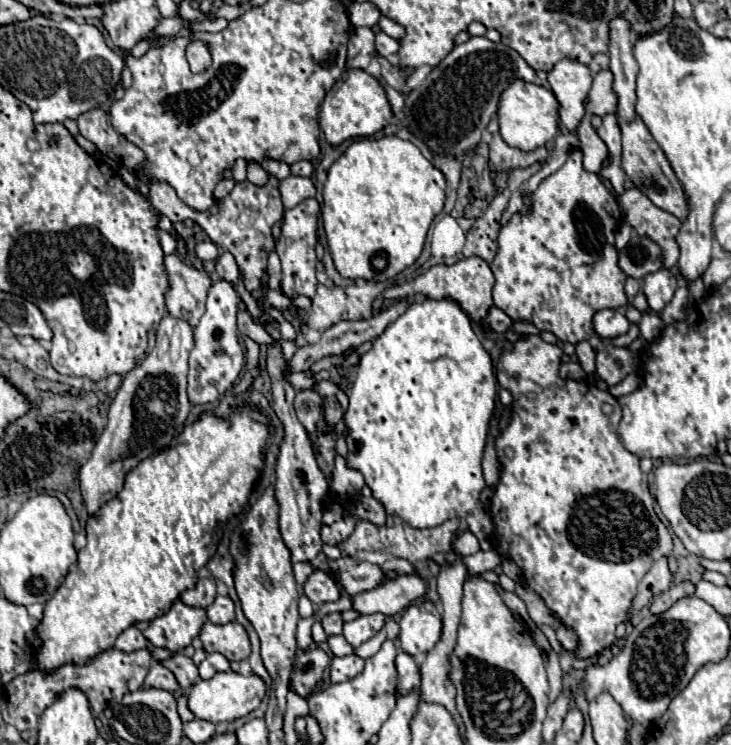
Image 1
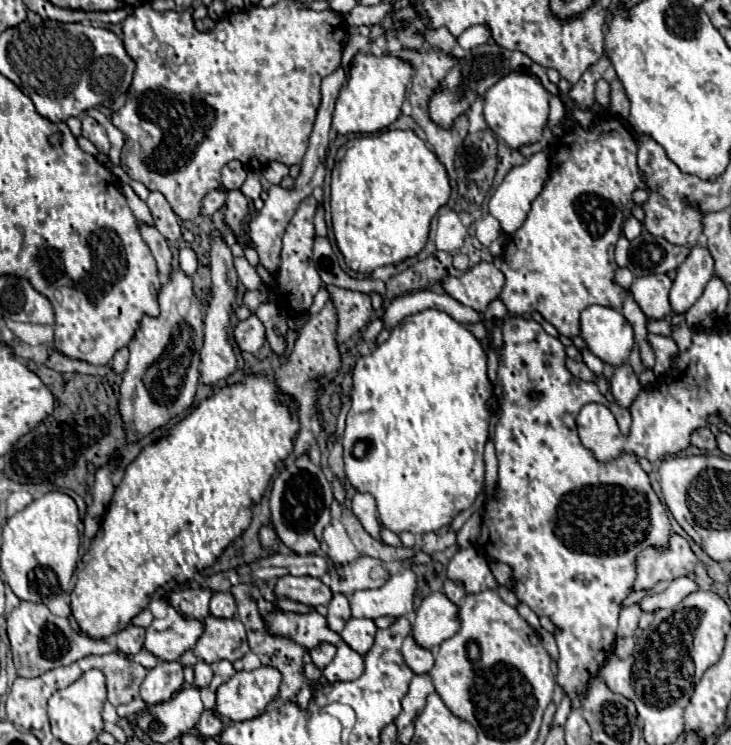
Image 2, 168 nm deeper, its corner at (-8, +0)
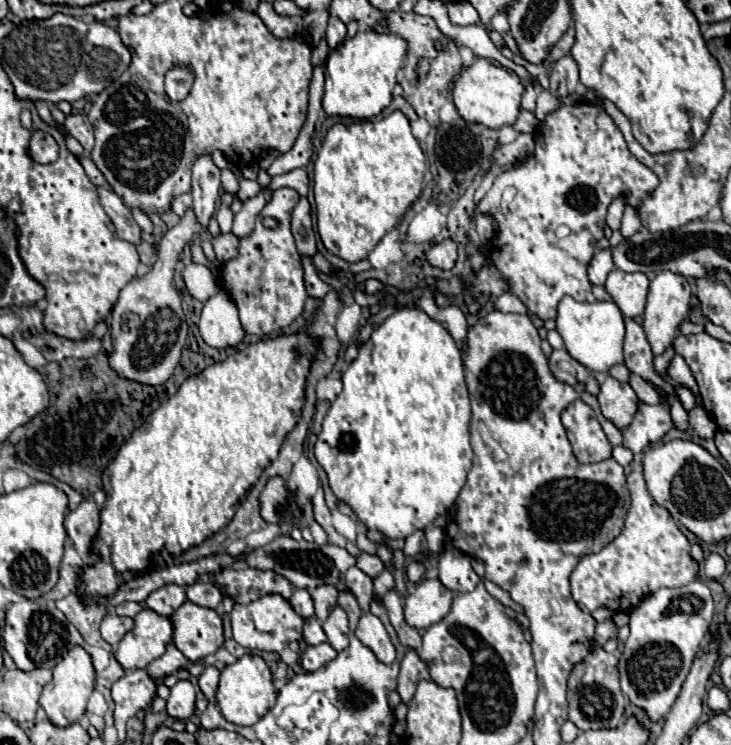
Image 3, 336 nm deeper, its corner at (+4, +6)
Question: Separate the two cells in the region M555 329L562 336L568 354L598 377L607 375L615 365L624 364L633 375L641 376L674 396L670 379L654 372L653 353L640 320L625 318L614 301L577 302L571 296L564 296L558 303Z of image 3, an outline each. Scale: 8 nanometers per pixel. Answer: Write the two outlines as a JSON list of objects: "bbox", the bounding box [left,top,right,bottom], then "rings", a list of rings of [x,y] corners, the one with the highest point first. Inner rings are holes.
[{"bbox":[555,296,625,377],"rings":[[[564,296],[558,303],[555,329],[562,336],[565,350],[598,377],[607,375],[615,365],[624,363],[625,316],[614,301],[577,302]]]},{"bbox":[623,318,674,396],"rings":[[[625,318],[625,340],[623,345],[624,365],[633,375],[641,376],[645,381],[654,384],[674,396],[673,383],[667,377],[662,378],[654,372],[653,353],[650,343],[641,326],[640,320]]]}]

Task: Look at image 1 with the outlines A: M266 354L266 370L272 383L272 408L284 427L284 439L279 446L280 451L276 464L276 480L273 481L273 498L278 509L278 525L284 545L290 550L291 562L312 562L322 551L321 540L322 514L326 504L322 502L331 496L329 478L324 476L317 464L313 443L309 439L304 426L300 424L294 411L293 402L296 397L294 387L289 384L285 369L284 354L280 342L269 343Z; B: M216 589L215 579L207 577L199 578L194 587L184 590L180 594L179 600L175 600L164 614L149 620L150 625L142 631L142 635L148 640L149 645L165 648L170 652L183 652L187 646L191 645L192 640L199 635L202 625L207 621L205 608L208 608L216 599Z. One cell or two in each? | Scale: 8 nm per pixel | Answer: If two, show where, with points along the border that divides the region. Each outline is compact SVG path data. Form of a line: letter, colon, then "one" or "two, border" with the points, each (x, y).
A: one
B: two, border (179, 598), (186, 605), (202, 607), (204, 609)

